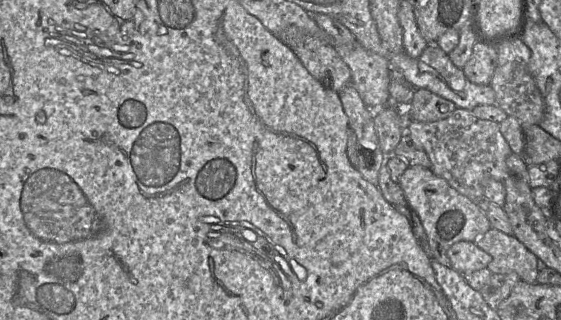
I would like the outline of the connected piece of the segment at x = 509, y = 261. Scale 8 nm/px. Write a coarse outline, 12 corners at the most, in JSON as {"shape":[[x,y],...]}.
{"shape":[[490,228],[474,243],[494,274],[536,283],[538,257],[514,235]]}

